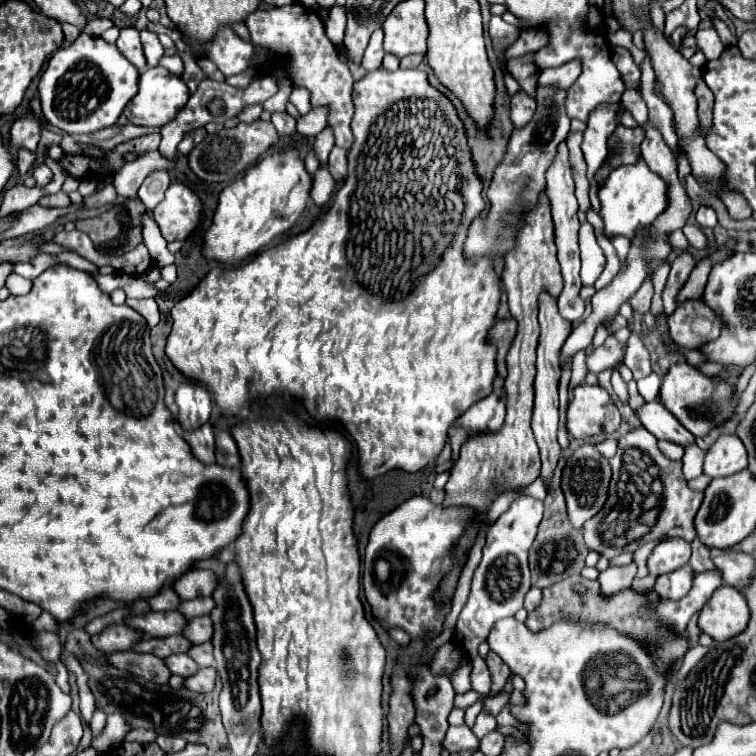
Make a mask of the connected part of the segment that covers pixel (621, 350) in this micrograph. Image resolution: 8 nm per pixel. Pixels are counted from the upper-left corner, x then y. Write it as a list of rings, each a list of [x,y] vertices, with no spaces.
[[[609,336],[603,346],[595,348],[591,354],[585,356],[585,364],[589,372],[603,372],[607,368],[615,368],[625,354],[625,346],[621,346],[615,336]]]

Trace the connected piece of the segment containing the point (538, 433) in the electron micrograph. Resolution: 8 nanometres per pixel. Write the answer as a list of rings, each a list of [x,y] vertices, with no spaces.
[[[541,294],[539,298],[539,324],[541,324],[541,338],[537,346],[537,376],[535,376],[535,408],[533,408],[533,434],[537,438],[539,450],[541,450],[541,476],[545,480],[545,486],[549,484],[549,478],[553,474],[553,468],[559,460],[559,444],[557,444],[557,422],[559,422],[559,394],[557,384],[561,378],[559,368],[559,352],[563,346],[563,340],[571,334],[571,322],[563,320],[557,312],[557,300],[549,294]]]

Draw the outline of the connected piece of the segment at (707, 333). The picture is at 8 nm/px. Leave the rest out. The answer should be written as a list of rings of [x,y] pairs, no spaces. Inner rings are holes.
[[[701,300],[687,302],[668,317],[669,333],[673,341],[695,350],[699,344],[715,340],[721,332],[721,320]]]

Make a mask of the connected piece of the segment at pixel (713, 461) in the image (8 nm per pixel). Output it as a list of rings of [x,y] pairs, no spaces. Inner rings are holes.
[[[723,434],[707,450],[703,474],[707,474],[709,478],[719,478],[719,476],[731,476],[745,468],[747,468],[747,450],[743,442],[735,434],[731,436]]]

